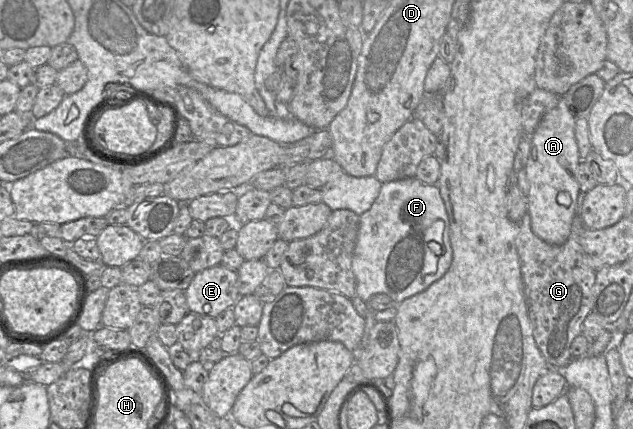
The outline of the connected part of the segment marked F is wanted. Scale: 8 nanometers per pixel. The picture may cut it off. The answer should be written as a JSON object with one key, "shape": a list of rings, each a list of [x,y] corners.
{"shape":[[[415,177],[382,184],[371,208],[360,215],[357,243],[352,260],[356,279],[356,295],[365,302],[375,294],[387,294],[394,304],[426,290],[442,278],[453,260],[450,222],[437,184],[426,184]]]}

